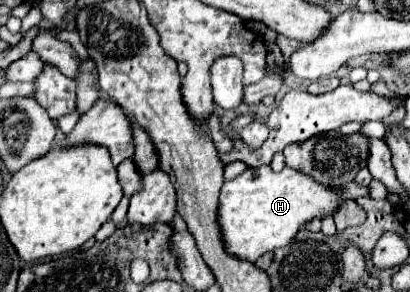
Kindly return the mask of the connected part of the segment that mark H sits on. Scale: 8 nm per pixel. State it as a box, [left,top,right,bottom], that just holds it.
[218,165,342,263]

